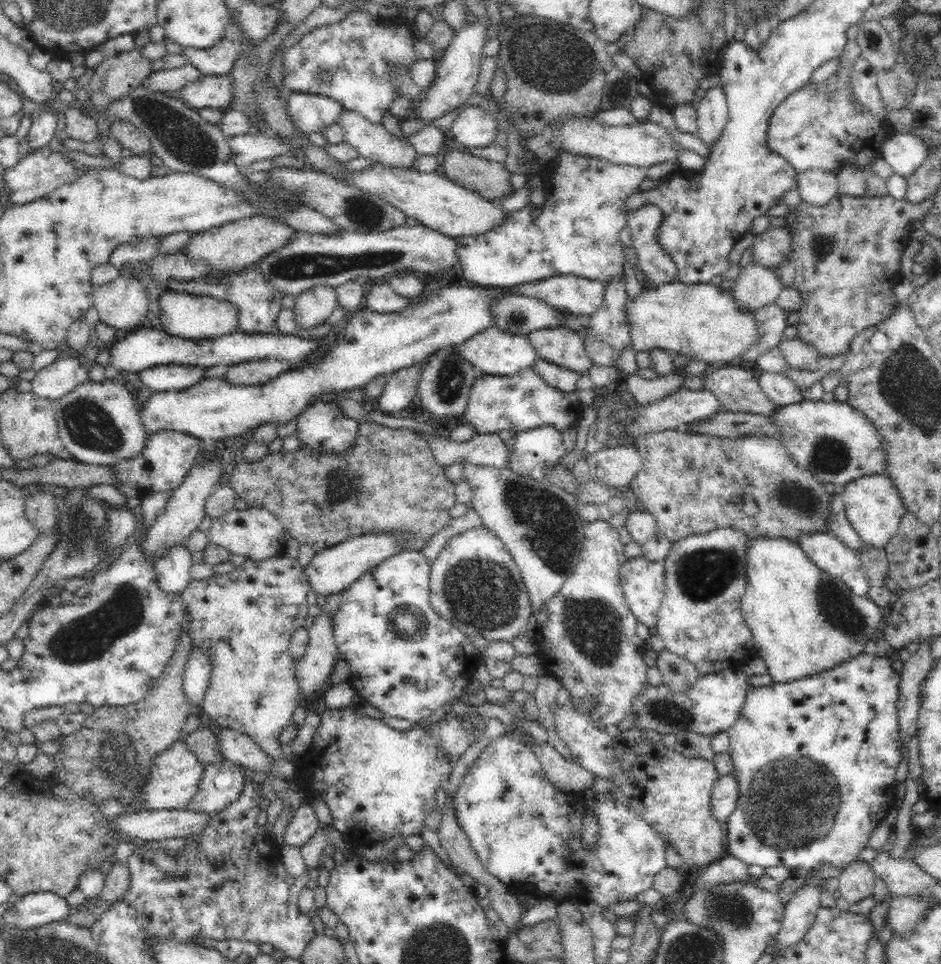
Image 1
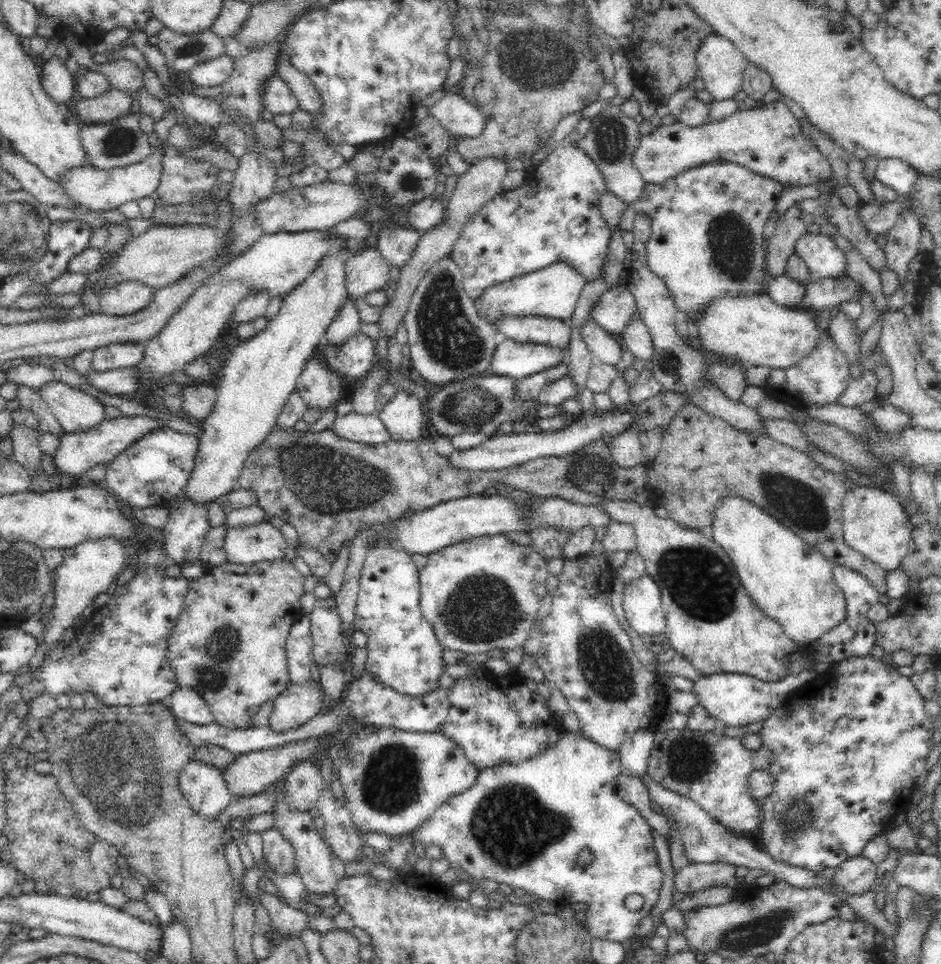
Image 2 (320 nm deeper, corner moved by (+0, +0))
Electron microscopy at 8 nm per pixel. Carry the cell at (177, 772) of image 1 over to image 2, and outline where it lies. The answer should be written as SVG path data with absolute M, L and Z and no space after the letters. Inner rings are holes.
M192 759L179 772L182 795L202 817L218 819L234 800L221 770Z

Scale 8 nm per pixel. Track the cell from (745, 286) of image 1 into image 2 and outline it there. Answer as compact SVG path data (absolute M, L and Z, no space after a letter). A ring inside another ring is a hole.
M799 202L793 203L778 222L774 236L769 240L766 254L768 278L785 272L787 259L795 250L796 242L804 234L808 234L808 225L800 218L802 212Z

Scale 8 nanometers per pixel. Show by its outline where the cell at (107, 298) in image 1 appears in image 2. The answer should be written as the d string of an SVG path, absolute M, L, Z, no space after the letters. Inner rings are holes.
M134 280L105 288L98 296L99 310L107 315L127 316L142 310L152 300L155 289Z

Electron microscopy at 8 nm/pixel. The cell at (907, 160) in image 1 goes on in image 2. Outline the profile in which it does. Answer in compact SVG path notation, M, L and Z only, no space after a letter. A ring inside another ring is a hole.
M880 159L875 171L875 180L892 188L898 198L908 196L918 179L918 173L900 159Z

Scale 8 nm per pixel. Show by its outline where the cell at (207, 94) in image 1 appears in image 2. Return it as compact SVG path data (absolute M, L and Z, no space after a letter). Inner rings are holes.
M226 52L194 65L189 70L191 82L198 86L218 86L234 72L234 57Z

